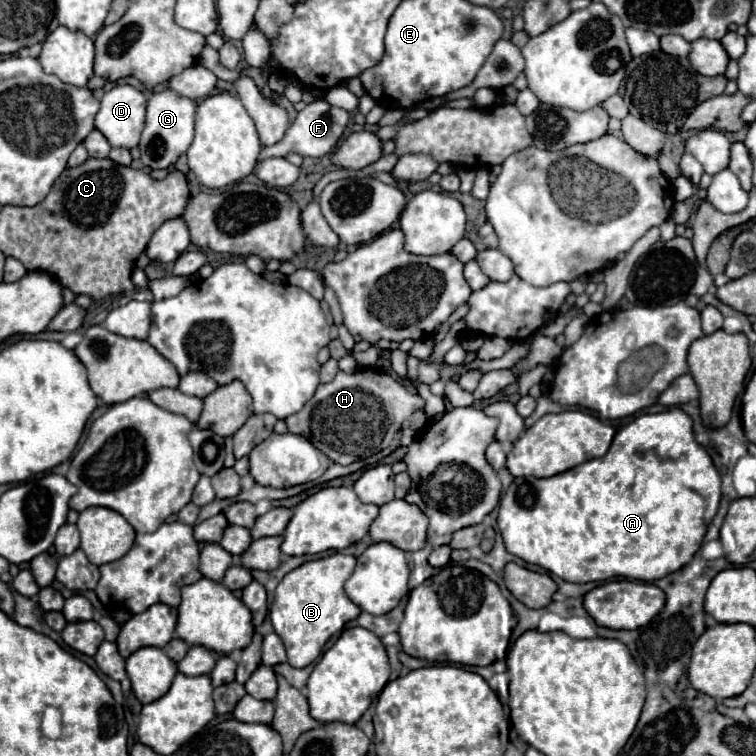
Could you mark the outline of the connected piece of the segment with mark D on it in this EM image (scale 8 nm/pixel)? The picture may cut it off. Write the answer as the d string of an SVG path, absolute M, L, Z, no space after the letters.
M115 85L101 99L101 109L95 115L95 127L105 135L111 147L133 149L145 125L147 97L131 85Z

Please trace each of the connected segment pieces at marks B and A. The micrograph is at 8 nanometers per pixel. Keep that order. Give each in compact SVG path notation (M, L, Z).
M341 553L307 561L301 567L287 573L277 585L269 617L275 633L281 637L287 649L287 663L291 667L305 667L313 663L321 655L325 643L335 633L341 633L345 623L359 617L361 609L347 597L343 589L345 581L355 569L355 561L357 559L353 555Z
M669 409L663 413L655 413L655 415L641 415L637 419L633 419L627 427L623 427L621 431L617 431L609 451L599 457L599 459L591 459L585 461L565 473L547 477L547 479L539 479L539 477L517 477L509 489L505 491L505 495L501 497L501 505L499 505L499 517L497 517L497 525L501 527L501 537L505 543L505 549L527 561L533 565L539 565L543 569L547 569L549 573L561 577L563 581L569 583L589 583L589 581L605 581L611 577L627 577L627 579L639 579L639 581L655 581L661 579L681 567L685 567L693 555L699 551L703 537L707 533L707 527L711 523L711 519L715 517L717 509L719 509L719 499L721 499L721 479L719 473L711 461L711 457L707 455L707 451L693 439L693 423L689 419L689 415L685 415L681 409Z

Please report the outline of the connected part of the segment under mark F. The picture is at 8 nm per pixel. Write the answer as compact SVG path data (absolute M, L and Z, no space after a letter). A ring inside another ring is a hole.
M317 99L317 101L309 103L303 111L297 113L297 119L291 123L285 137L277 145L263 147L259 159L285 157L289 151L295 151L303 157L323 157L335 149L335 145L337 145L339 137L343 135L343 129L347 123L349 123L349 113L345 109L337 109L337 107L329 105L325 99Z

